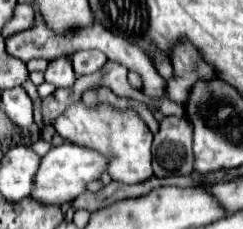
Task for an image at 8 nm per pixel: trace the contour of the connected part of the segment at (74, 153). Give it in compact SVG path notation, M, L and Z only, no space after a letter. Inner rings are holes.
M62 143L58 147L52 147L42 157L42 163L36 173L36 181L34 181L36 185L34 185L32 197L40 199L42 203L48 203L48 205L50 203L54 203L54 205L70 203L86 191L88 183L98 181L104 173L106 173L106 157L104 155L98 155L98 151L82 147L82 145Z

